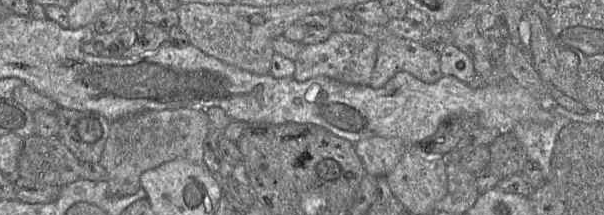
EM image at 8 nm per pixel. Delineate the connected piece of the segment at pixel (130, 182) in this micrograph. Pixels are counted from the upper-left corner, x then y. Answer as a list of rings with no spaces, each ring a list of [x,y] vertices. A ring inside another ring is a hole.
[[[178,108],[142,111],[110,122],[99,163],[108,173],[108,195],[111,197],[135,194],[141,187],[140,176],[144,171],[176,158],[203,164],[203,144],[210,131],[205,110]]]

